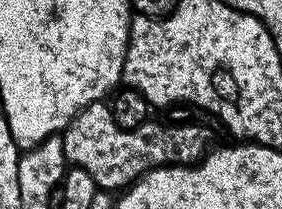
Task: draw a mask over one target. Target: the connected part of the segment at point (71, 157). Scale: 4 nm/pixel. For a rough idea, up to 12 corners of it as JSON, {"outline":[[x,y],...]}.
{"outline":[[90,104],[61,133],[67,165],[125,189],[207,151],[196,125],[116,126]]}

